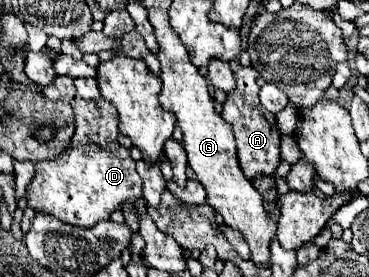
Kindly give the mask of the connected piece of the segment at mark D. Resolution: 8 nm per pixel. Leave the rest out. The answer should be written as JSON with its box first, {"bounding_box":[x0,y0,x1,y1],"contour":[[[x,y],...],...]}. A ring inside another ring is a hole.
{"bounding_box":[27,76,141,228],"contour":[[[57,76],[54,83],[43,87],[43,95],[52,101],[67,101],[77,118],[77,132],[71,148],[57,160],[35,164],[35,176],[27,186],[27,206],[35,212],[47,212],[55,218],[81,228],[91,228],[99,220],[107,220],[125,200],[141,196],[141,178],[129,150],[117,142],[117,110],[109,100],[83,100],[76,92],[74,79]]]}

